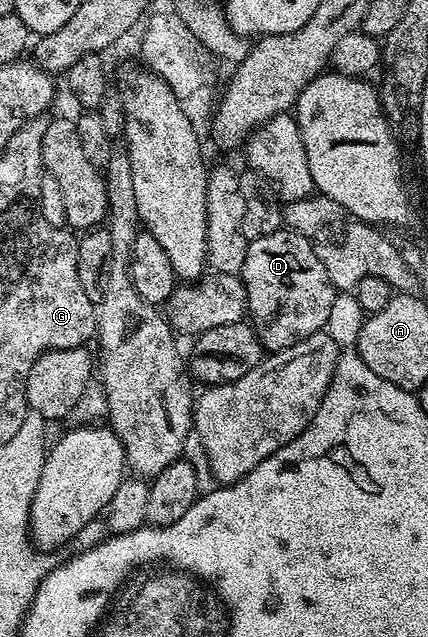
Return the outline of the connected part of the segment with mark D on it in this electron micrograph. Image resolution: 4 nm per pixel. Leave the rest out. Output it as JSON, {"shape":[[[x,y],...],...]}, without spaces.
{"shape":[[[281,227],[278,231],[274,231],[274,235],[262,235],[262,239],[247,242],[247,247],[246,263],[242,263],[239,277],[244,281],[248,296],[247,316],[265,350],[275,351],[294,347],[294,343],[321,332],[328,324],[330,307],[338,290],[332,285],[327,267],[318,259],[315,244],[309,238],[297,233],[295,229]]]}

